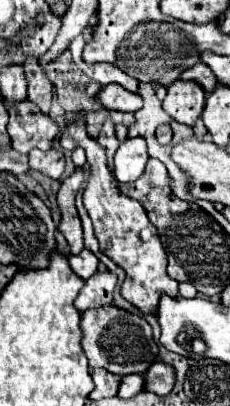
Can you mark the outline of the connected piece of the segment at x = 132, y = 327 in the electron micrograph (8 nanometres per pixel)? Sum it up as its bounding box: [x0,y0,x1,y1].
[83,303,157,375]

